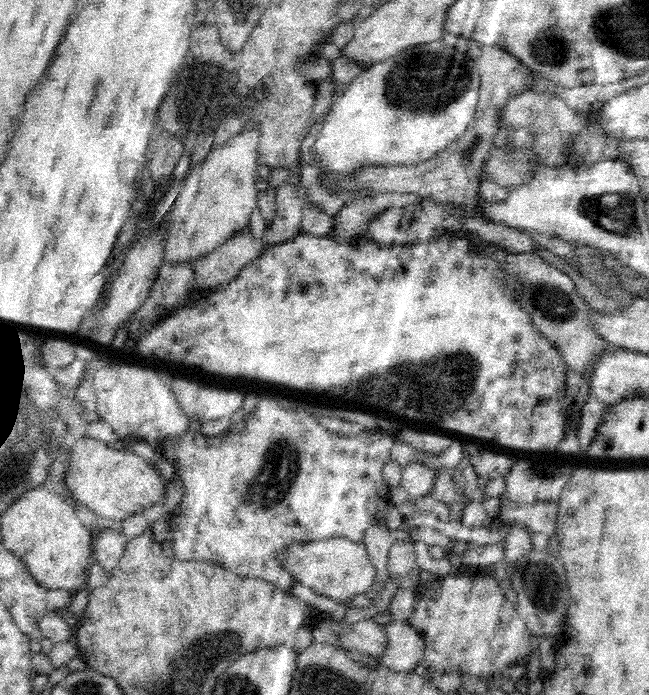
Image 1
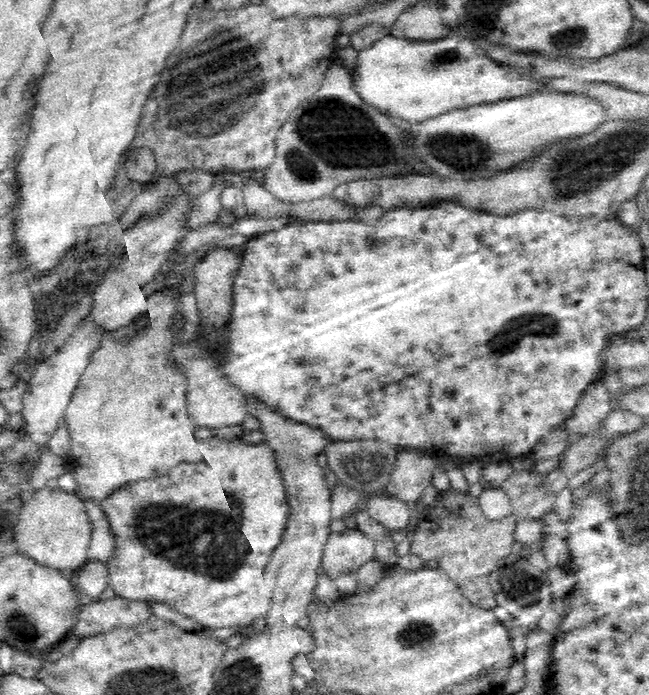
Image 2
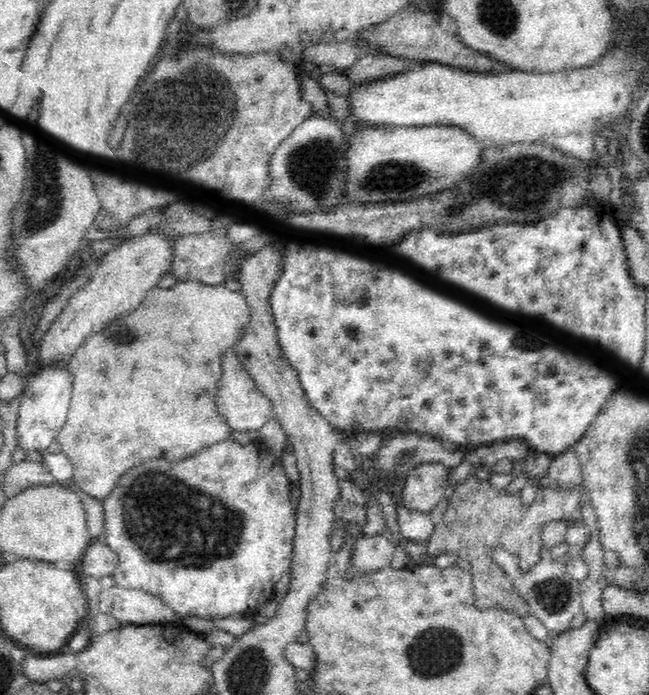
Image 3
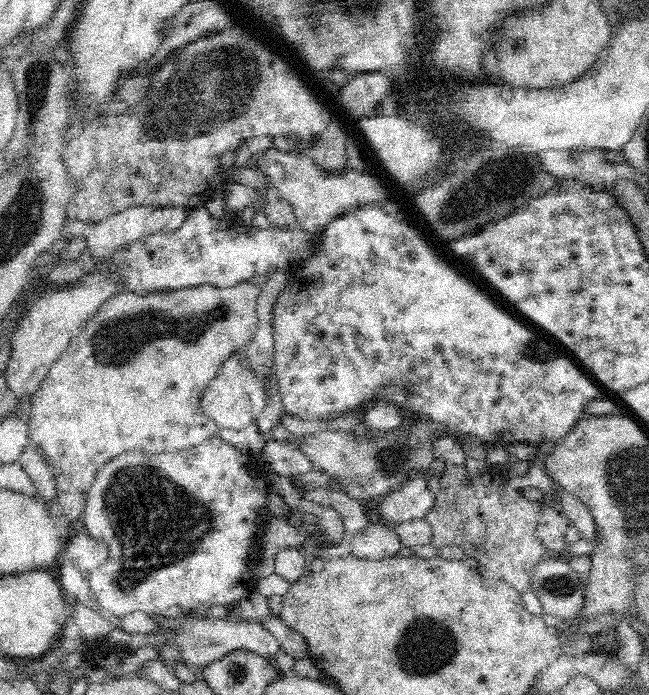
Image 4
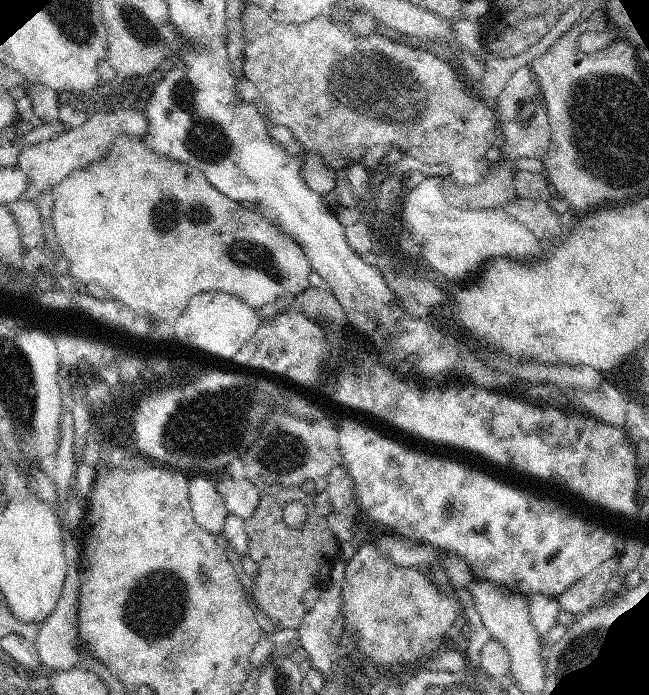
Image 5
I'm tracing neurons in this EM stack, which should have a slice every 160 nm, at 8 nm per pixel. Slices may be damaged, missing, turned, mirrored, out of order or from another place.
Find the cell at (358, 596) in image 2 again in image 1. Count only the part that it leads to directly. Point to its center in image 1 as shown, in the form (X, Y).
(468, 626)

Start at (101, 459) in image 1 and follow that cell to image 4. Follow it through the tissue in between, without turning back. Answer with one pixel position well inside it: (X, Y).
(0, 534)

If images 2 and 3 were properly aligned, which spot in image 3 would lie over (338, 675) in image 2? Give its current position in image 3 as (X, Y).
(359, 688)

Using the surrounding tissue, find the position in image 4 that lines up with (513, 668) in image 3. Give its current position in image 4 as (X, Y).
(507, 659)

